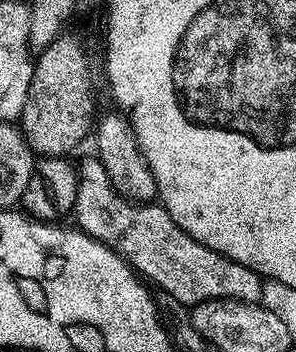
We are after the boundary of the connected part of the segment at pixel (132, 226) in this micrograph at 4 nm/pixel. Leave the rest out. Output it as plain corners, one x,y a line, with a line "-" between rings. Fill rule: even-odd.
89,154
79,160
79,171
79,194
75,198
75,206
71,213
72,219
77,219
74,220
76,227
118,252
133,267
133,271
144,277
150,285
158,284
161,292
171,294
171,298
187,306
202,304
208,300
242,300
248,304
260,301
263,277
258,272
252,272
247,266
239,266
239,262
203,246
203,242
195,242
195,238
188,236
175,222
175,218
167,214
161,203
131,202
111,182
111,178
103,170
103,162
96,154

